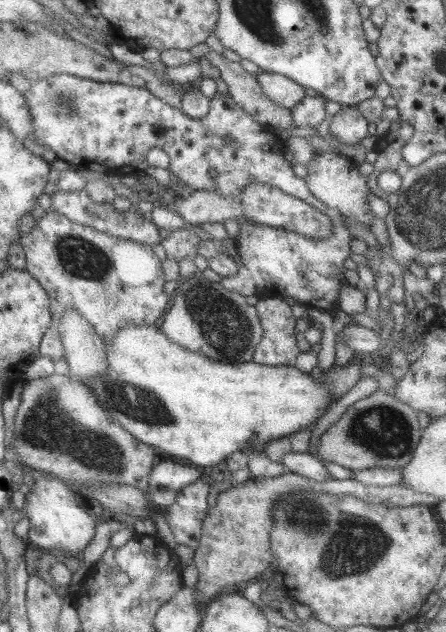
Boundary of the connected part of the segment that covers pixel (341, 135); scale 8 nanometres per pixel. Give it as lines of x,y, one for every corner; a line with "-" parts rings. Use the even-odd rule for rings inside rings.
342,106
332,118
330,130
340,144
356,144
369,137
369,121
358,107

